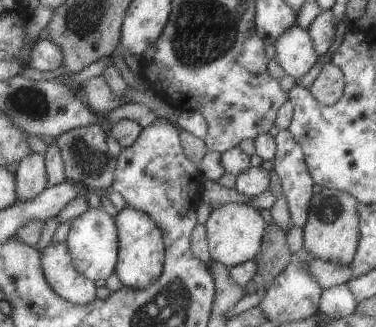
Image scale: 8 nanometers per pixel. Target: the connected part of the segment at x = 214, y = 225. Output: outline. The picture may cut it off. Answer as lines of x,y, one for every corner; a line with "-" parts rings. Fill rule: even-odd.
226,203
212,208
203,226
211,260
228,268
252,260
258,254
265,229
258,210
246,203

